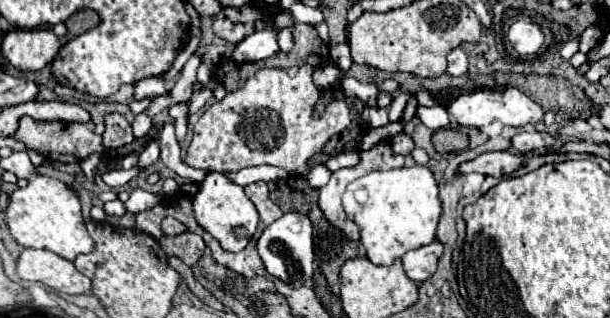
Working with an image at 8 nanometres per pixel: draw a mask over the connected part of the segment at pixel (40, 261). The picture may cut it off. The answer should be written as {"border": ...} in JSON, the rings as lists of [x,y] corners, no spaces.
{"border":[[[25,248],[17,260],[17,274],[21,280],[41,282],[63,294],[85,294],[91,290],[91,280],[71,260],[63,260],[49,250]]]}

